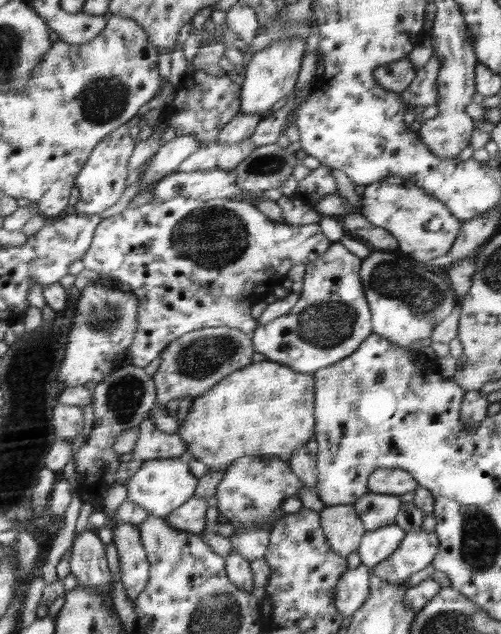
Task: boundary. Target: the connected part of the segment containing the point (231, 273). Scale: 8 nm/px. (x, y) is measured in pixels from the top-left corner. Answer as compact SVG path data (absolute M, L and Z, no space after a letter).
M176 196L168 201L151 201L137 208L126 208L121 214L112 216L111 218L103 218L99 226L96 227L95 236L92 240L92 246L85 254L84 268L92 271L95 276L113 276L116 283L125 287L137 296L140 301L139 318L137 318L137 334L133 335L133 344L130 348L131 365L135 367L145 368L147 365L160 356L160 352L175 339L187 335L191 331L199 331L203 327L235 327L240 328L242 332L252 332L256 328L256 320L251 316L251 307L257 302L265 300L267 296L273 294L274 288L282 286L285 274L291 266L295 264L312 263L317 260L325 252L329 251L332 246L331 240L325 238L319 230L317 223L304 225L290 225L284 221L276 221L269 219L262 213L260 209L247 201L237 201L228 198L216 198L209 200L185 198L184 196Z

